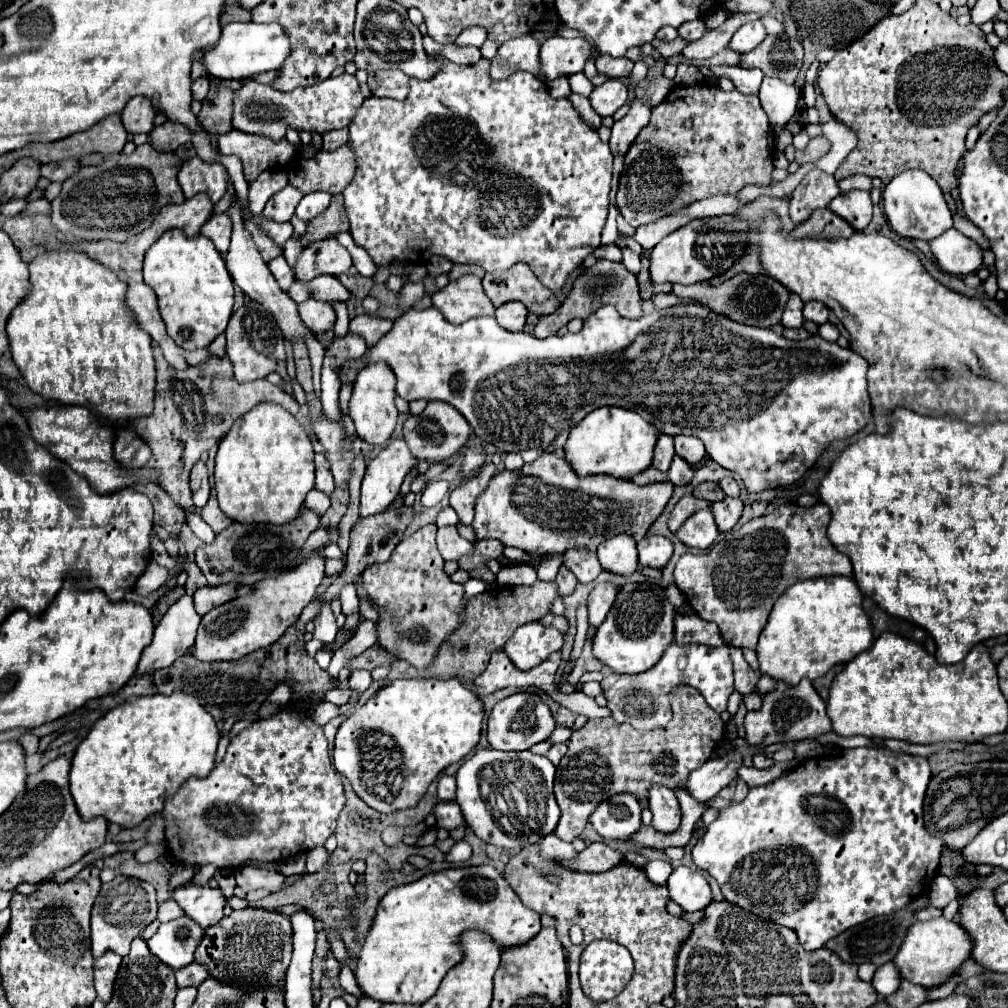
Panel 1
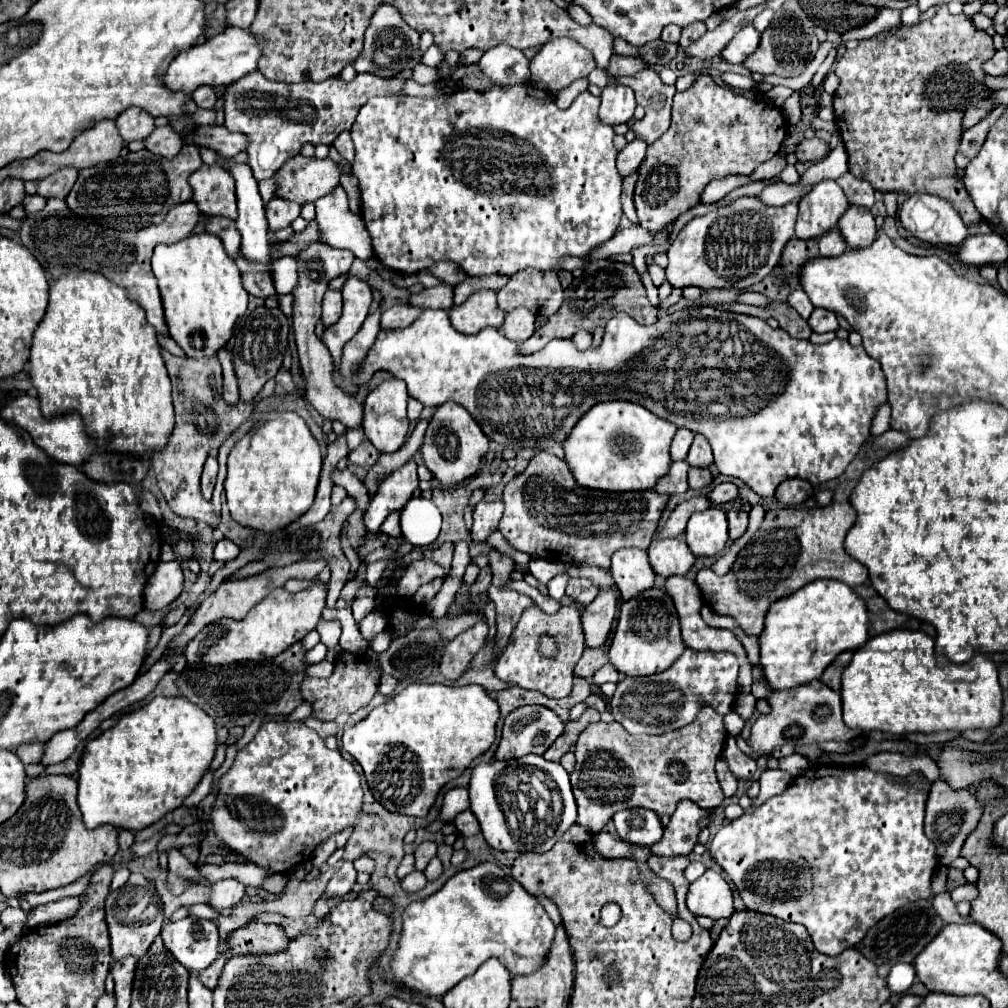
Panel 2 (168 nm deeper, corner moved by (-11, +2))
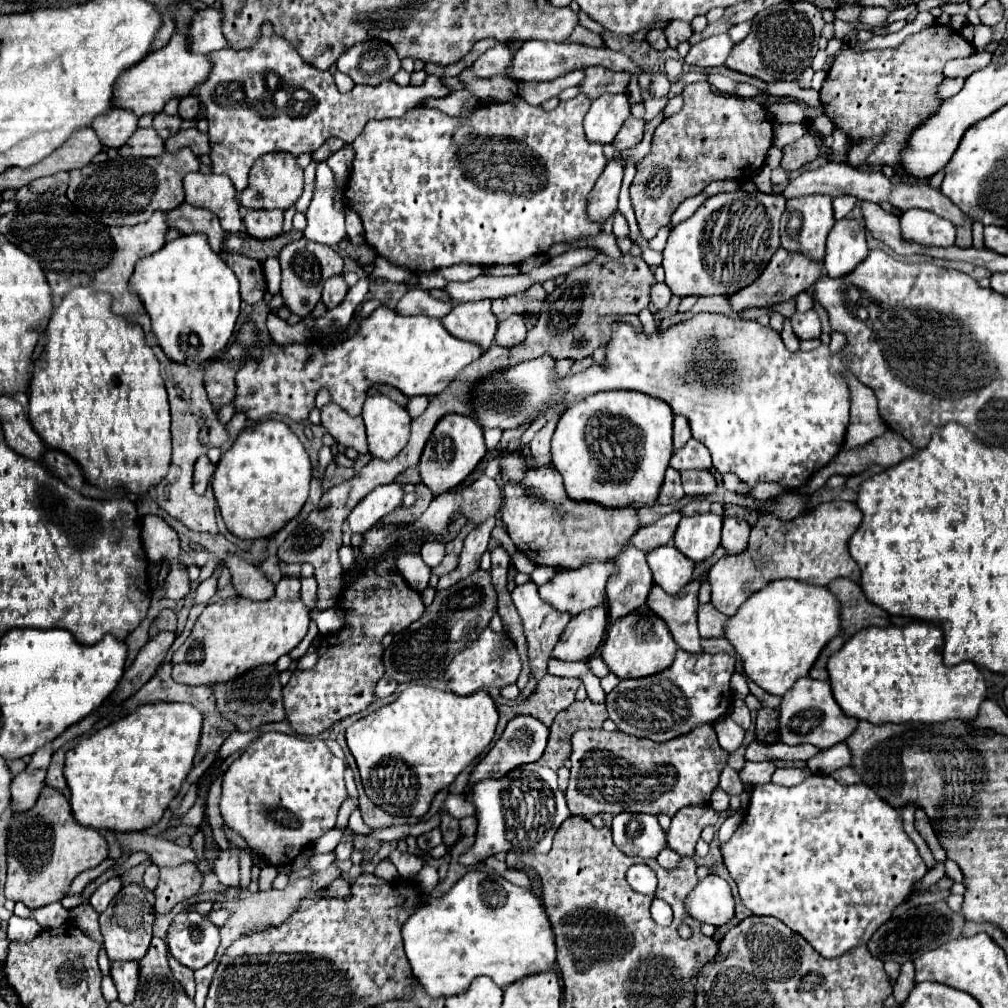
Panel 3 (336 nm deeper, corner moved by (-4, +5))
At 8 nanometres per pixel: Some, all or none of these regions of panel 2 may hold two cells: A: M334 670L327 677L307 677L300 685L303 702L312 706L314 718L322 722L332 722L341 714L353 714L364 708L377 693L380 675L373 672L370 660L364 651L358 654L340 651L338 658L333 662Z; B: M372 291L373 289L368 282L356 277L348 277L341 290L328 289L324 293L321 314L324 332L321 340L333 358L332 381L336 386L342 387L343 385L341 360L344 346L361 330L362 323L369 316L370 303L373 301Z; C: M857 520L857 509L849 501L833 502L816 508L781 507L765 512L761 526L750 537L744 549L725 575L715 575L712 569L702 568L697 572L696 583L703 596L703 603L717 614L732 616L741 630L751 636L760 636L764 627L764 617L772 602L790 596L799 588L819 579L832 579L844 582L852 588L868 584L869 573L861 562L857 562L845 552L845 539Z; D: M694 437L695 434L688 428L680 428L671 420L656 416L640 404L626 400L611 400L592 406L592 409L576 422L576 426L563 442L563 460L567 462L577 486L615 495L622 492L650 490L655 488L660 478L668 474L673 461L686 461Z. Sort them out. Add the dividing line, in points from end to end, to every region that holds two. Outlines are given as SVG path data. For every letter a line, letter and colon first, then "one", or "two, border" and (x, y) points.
A: one
B: two, border (341, 290), (342, 310), (339, 318), (331, 325), (324, 327)
C: one
D: two, border (678, 427), (670, 442), (669, 451), (672, 461)

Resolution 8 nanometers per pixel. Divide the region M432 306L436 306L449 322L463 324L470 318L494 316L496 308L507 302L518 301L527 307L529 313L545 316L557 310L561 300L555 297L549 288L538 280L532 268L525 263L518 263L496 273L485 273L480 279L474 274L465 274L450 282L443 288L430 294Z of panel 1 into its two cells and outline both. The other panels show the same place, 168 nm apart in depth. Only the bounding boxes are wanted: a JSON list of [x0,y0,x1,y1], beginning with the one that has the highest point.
[[482,263,561,317],[430,274,496,324]]

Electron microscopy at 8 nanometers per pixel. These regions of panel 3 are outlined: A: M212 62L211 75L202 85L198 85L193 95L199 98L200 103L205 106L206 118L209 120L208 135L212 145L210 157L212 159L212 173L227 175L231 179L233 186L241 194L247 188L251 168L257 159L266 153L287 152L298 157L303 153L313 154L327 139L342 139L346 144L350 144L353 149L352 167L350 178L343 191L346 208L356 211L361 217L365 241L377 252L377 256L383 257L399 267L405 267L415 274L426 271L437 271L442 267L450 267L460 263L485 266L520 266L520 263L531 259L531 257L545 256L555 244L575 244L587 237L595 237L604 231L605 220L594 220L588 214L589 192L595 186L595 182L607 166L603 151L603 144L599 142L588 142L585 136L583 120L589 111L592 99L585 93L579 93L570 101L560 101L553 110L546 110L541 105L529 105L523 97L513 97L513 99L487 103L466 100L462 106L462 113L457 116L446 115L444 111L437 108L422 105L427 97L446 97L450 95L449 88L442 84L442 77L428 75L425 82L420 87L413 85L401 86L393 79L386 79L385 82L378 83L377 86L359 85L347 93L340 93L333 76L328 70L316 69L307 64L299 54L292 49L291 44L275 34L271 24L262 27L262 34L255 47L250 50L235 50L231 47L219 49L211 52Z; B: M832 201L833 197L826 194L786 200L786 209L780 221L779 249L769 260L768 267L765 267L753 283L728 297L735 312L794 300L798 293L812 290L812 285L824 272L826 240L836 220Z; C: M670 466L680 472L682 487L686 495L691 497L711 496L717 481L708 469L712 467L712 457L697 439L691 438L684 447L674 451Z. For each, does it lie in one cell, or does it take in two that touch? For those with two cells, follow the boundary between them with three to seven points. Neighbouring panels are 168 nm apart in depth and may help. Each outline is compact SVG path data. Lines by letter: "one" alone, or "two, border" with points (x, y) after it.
A: two, border (421, 105), (412, 106), (400, 116), (372, 118), (349, 143)
B: two, border (779, 246), (789, 251), (806, 254), (816, 261), (823, 262)
C: two, border (707, 470), (686, 469), (680, 472)

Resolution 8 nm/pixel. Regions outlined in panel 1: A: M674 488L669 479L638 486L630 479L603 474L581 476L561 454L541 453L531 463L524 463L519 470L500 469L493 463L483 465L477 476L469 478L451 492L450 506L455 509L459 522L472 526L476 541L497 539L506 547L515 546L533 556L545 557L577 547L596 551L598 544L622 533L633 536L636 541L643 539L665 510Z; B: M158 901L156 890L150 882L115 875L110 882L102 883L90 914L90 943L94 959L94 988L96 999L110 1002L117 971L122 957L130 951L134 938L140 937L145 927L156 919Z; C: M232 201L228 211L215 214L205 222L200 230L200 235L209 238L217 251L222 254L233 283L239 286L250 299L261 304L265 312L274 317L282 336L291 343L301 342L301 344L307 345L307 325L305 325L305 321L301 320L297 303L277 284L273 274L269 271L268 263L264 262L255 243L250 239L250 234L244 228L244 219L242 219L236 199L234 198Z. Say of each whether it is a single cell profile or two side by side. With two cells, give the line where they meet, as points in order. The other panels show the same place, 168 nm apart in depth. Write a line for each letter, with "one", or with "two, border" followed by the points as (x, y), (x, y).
A: two, border (499, 468), (476, 498), (473, 504), (473, 516), (470, 524)
B: two, border (122, 956), (110, 950), (94, 959)
C: two, border (228, 211), (232, 222), (232, 231), (229, 246), (224, 257)

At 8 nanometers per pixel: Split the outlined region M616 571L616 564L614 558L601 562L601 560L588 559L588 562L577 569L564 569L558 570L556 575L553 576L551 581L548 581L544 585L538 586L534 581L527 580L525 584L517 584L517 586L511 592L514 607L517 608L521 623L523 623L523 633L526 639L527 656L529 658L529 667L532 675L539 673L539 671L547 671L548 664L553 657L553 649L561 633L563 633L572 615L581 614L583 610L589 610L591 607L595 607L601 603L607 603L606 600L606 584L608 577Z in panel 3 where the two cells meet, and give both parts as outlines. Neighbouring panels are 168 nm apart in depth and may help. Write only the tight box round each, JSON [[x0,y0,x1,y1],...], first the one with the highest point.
[[538,558,616,615],[511,580,572,675]]

